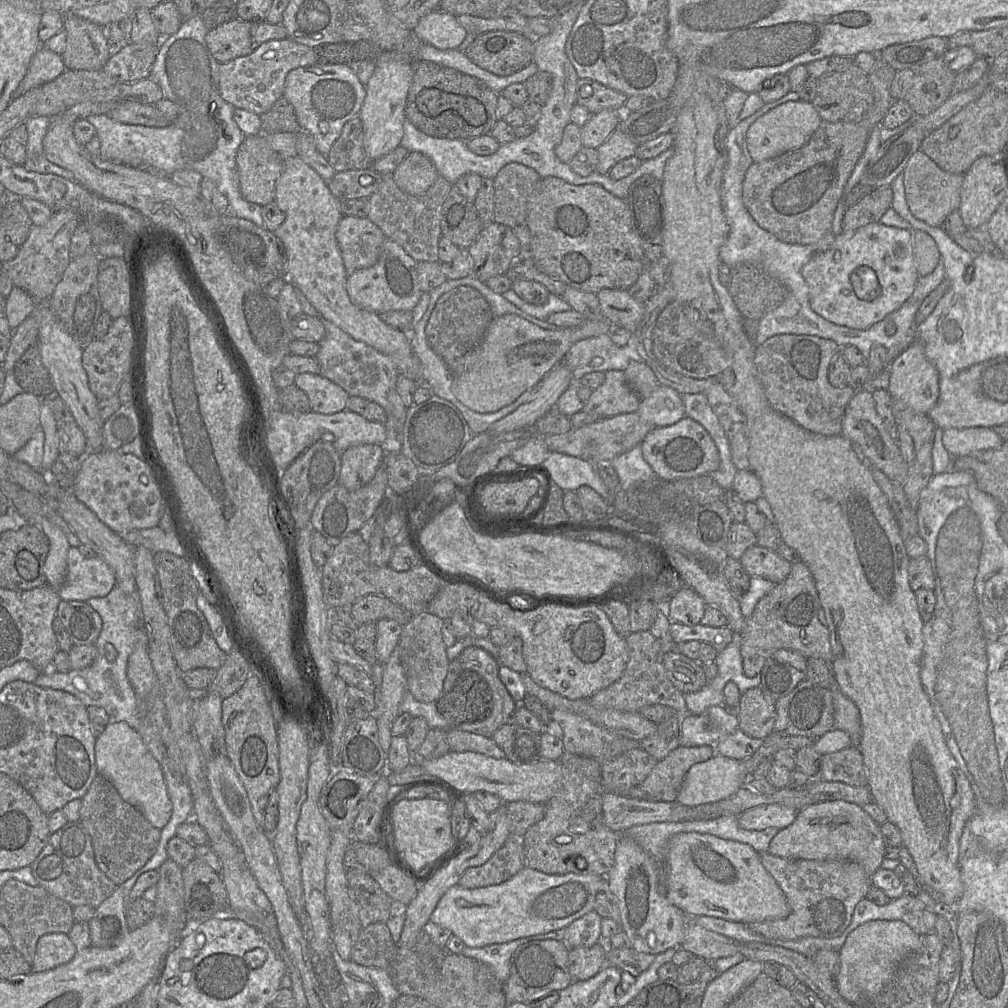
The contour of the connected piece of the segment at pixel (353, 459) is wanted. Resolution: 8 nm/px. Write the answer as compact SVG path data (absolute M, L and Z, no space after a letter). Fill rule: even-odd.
M381 445L351 446L340 454L339 484L348 490L357 490L371 482L383 462L385 452Z

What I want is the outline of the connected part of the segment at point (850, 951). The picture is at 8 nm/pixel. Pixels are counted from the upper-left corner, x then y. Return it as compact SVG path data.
M872 920L858 926L839 951L835 984L840 995L855 1006L871 1002L892 981L901 963L919 949L921 939L901 920Z

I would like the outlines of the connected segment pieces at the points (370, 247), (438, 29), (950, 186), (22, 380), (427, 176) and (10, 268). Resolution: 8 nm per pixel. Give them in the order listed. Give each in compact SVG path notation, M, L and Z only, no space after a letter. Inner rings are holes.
M343 216L336 231L337 243L348 275L373 266L387 239L368 218Z
M438 10L421 17L413 31L423 44L441 50L457 49L468 34L456 16Z
M921 149L913 153L903 171L905 198L913 216L930 226L942 227L947 215L960 205L963 174L940 169Z
M31 345L14 366L17 383L25 392L37 398L58 395L54 390L52 378L43 365L39 345Z
M409 152L393 173L398 188L414 196L426 193L438 176L433 162L420 152Z
M62 209L54 212L44 225L32 226L16 257L2 264L2 272L15 286L29 293L36 303L47 303L70 263L71 237L80 222L77 211Z

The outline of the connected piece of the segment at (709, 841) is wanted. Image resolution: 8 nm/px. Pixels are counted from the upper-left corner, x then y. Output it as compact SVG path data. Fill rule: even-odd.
M684 832L668 842L662 866L667 899L691 917L711 916L746 925L782 919L790 913L788 900L765 869L753 847L714 835Z

